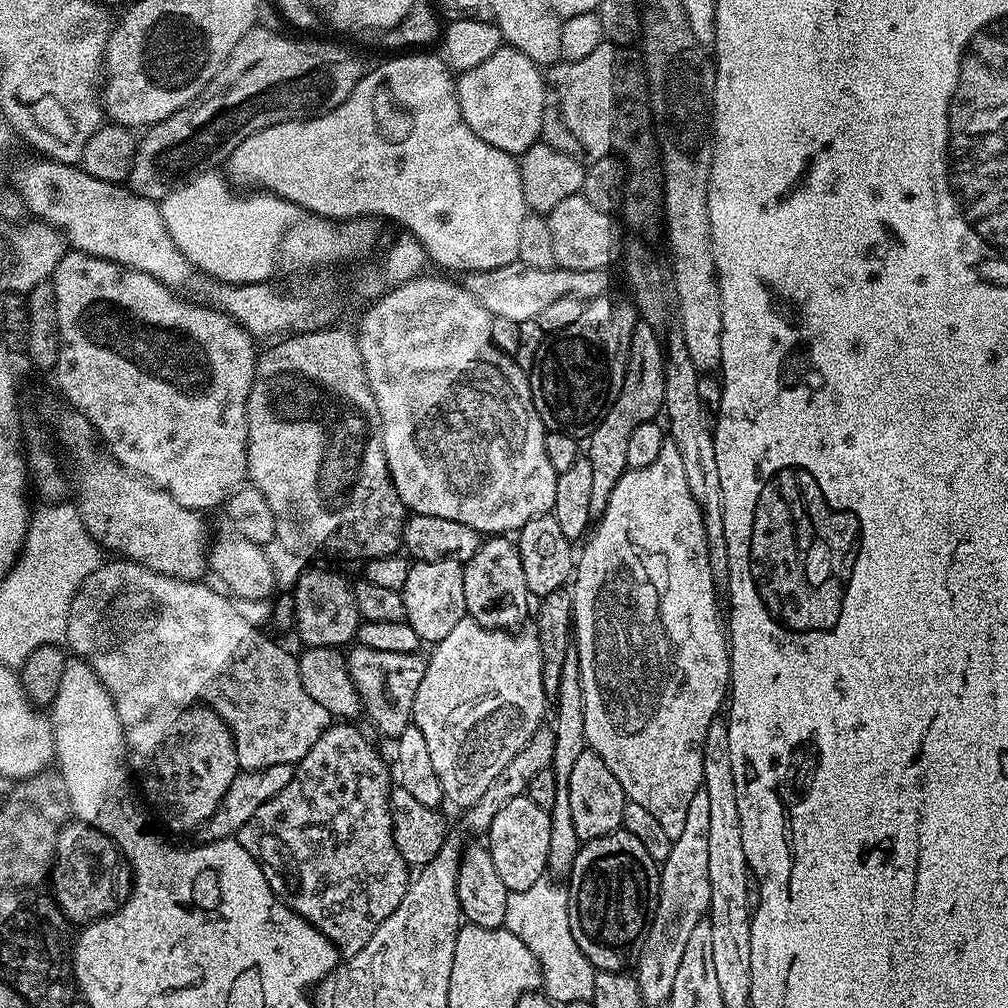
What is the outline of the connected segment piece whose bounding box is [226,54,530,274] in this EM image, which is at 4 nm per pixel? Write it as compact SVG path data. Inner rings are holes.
M396 54L393 60L380 64L376 69L365 71L360 77L358 86L334 110L330 110L321 116L315 116L309 120L291 120L275 124L269 128L263 128L260 132L250 134L242 146L238 146L228 155L226 161L226 176L237 189L240 190L263 190L271 192L274 196L280 196L295 204L297 209L314 216L325 216L328 220L359 220L361 218L381 218L385 216L393 220L403 231L408 232L424 247L424 253L428 255L433 265L437 264L440 269L448 274L460 272L481 272L482 270L494 270L498 266L514 264L518 261L518 237L522 218L529 215L529 208L522 198L522 178L520 177L520 165L517 157L511 156L506 150L498 150L490 146L490 142L482 142L470 126L462 118L462 110L458 106L456 97L456 80L454 73L439 55L424 56L428 54Z

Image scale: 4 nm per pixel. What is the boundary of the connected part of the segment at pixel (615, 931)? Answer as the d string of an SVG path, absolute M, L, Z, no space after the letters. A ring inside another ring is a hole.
M626 831L611 832L602 838L581 843L580 853L574 858L568 888L568 913L570 930L574 930L574 942L586 954L591 964L602 972L622 972L631 969L644 945L644 934L648 931L652 913L656 911L656 900L660 897L660 870L646 854L646 849L634 834Z

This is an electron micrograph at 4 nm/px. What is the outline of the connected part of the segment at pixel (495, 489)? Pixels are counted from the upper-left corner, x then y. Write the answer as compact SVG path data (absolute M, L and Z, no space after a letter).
M421 274L415 280L406 282L397 288L391 288L384 296L378 300L371 301L367 305L368 308L364 312L364 317L360 320L360 328L355 329L356 341L358 342L358 350L362 350L362 362L366 366L366 378L370 382L370 390L374 390L374 402L378 402L378 414L380 415L380 425L382 426L382 450L386 450L386 466L390 478L394 482L394 486L398 490L398 498L402 498L405 509L412 514L430 514L438 518L451 518L454 522L466 522L466 526L470 526L475 532L481 534L516 534L522 526L526 526L526 522L530 522L530 518L538 518L551 513L554 506L554 490L556 489L556 477L558 473L554 470L554 466L550 466L550 458L546 458L546 438L544 423L538 414L538 410L534 406L534 398L532 397L532 387L528 384L529 373L523 368L516 365L515 359L511 355L508 356L500 348L492 345L492 324L494 325L494 317L488 313L486 306L482 306L482 302L478 302L478 298L474 298L474 294L470 294L464 289L463 283L454 281L452 278L440 276L428 276L429 274Z

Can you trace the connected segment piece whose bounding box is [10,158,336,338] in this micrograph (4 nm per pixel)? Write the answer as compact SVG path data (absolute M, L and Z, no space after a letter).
M35 158L36 160L20 160L12 168L11 187L24 199L29 213L37 221L48 224L60 231L60 235L75 251L85 252L88 256L97 256L127 268L150 274L158 278L173 292L197 303L205 308L213 308L224 312L230 318L237 320L253 338L260 336L279 337L281 334L295 334L298 332L317 332L320 328L329 327L327 320L328 308L336 304L336 292L332 288L323 288L316 280L308 280L301 288L284 288L276 292L272 282L263 284L227 284L206 275L188 261L186 254L178 250L174 238L170 238L170 230L166 222L162 222L160 205L157 201L147 200L129 190L127 187L102 182L90 174L86 174L83 167L76 164L59 164L57 160Z

